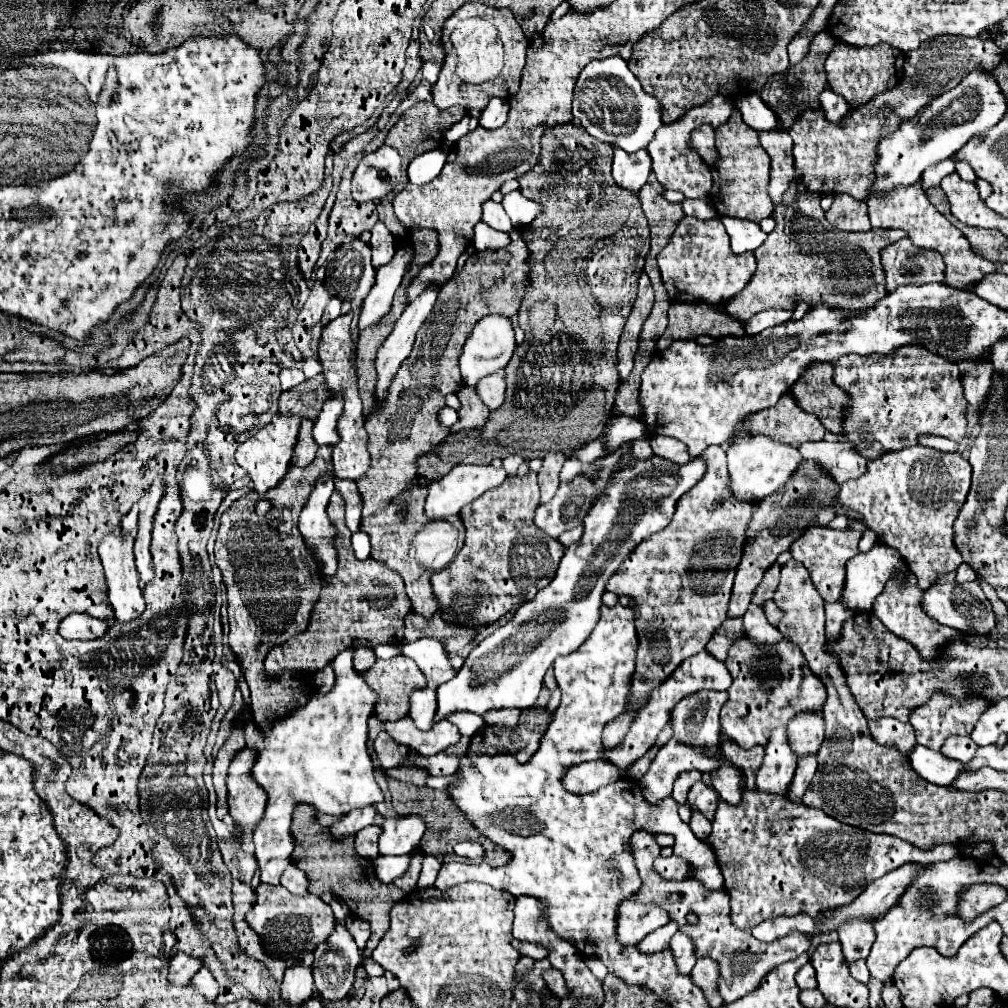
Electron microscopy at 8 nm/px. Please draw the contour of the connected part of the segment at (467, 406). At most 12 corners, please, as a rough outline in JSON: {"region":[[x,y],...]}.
{"region":[[468,386],[458,392],[462,408],[452,432],[482,428],[490,410]]}

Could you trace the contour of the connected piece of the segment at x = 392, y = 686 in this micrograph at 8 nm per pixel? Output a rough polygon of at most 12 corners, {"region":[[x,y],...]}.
{"region":[[406,656],[376,660],[362,676],[380,696],[376,716],[406,718],[426,686]]}

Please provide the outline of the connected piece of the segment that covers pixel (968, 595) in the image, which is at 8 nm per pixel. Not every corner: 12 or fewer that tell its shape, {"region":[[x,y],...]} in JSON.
{"region":[[938,580],[920,606],[932,620],[986,636],[992,604],[978,582]]}

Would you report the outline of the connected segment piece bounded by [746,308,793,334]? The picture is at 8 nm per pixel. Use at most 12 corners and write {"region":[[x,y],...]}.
{"region":[[770,308],[746,322],[746,334],[785,323],[792,311]]}

